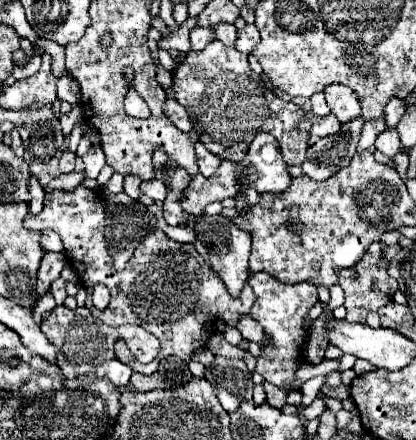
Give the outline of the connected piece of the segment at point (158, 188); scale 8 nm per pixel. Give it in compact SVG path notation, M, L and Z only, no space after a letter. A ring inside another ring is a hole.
M149 180L149 182L141 182L141 192L147 194L151 200L155 202L163 202L167 196L167 188L161 180Z

